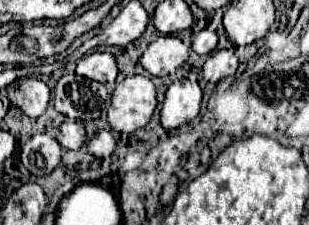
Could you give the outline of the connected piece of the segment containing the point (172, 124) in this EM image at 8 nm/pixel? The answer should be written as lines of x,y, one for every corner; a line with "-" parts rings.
181,79
169,85
161,107
161,125
165,129
177,129
199,115
201,109
201,87
195,81

